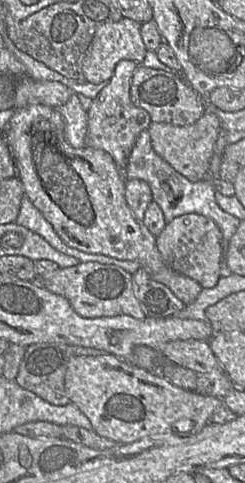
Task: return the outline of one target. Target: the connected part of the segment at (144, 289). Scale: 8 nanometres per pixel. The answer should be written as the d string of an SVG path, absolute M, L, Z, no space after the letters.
M141 267L132 274L133 290L148 318L166 318L182 311L183 303L166 285L152 279Z

